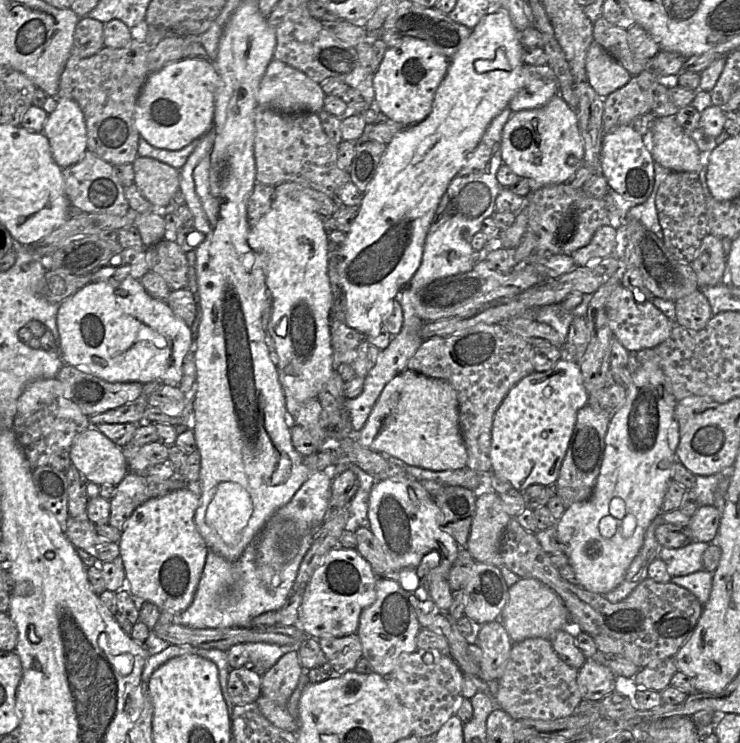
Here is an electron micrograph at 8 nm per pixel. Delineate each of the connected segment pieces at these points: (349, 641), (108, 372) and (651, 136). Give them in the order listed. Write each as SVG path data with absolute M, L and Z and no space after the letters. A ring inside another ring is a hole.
M356 633L343 637L322 637L318 642L337 675L354 671L362 657L362 646Z
M126 277L121 280L91 282L85 285L60 304L57 315L57 326L61 341L60 356L64 363L74 367L83 367L91 374L111 383L139 382L144 385L145 383L152 381L161 381L170 386L177 386L183 375L184 358L193 345L190 327L173 313L166 301L151 297L144 289L140 280L132 277Z
M673 116L655 118L651 130L642 137L656 164L671 172L698 173L701 169L697 145Z

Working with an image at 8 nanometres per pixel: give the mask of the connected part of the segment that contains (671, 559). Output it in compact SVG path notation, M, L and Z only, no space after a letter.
M691 541L678 547L660 546L658 557L662 559L671 577L684 576L703 570L703 554L709 543Z

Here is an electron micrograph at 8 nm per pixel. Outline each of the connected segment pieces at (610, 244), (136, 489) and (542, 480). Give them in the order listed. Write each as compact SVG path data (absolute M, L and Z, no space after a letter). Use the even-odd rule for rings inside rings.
M610 225L602 226L596 231L591 242L572 253L571 257L578 267L594 266L615 251L616 236L617 229Z
M129 472L116 486L115 494L110 500L108 524L122 531L128 518L142 503L187 486L187 481L176 474L164 480Z
M560 359L550 370L522 378L498 407L491 430L491 470L522 492L532 484L555 484L573 433L578 411L588 405L588 392L578 364Z

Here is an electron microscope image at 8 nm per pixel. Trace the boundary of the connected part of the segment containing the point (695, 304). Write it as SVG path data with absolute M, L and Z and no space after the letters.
M700 289L675 303L675 323L690 330L700 331L713 316L710 303Z

